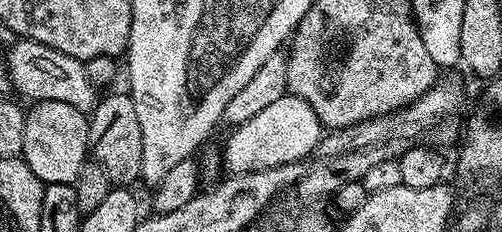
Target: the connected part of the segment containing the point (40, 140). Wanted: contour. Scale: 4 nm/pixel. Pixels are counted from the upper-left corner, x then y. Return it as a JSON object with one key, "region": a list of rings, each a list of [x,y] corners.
{"region":[[[36,101],[25,113],[23,161],[41,179],[44,186],[65,183],[74,185],[81,167],[89,159],[89,117],[84,110],[69,103]]]}

